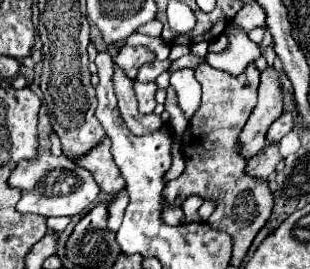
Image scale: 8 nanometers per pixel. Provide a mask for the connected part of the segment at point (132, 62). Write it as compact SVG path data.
M123 45L119 49L119 55L115 57L115 63L135 81L135 73L143 63L149 63L155 59L155 53L149 47L129 47Z

